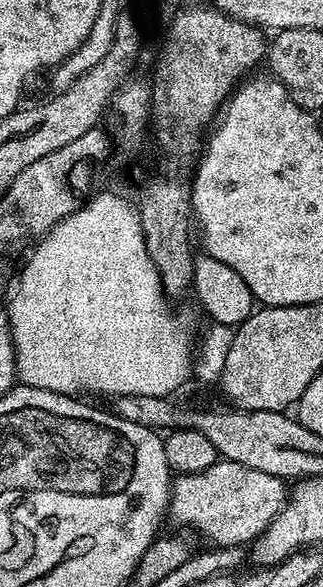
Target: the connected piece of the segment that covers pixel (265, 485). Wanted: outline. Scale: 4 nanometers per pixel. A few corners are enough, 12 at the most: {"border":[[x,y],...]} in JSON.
{"border":[[219,460],[179,474],[169,521],[211,547],[253,543],[283,479]]}

